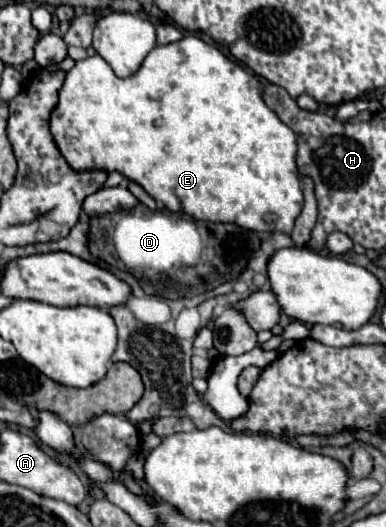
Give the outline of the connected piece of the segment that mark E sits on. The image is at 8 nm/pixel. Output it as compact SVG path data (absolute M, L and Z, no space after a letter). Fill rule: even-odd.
M184 36L182 40L170 44L170 46L156 46L144 60L144 64L140 66L140 70L128 78L118 78L112 68L108 66L108 62L104 58L100 58L98 54L86 60L76 62L76 66L68 72L64 86L60 90L60 100L58 106L54 108L52 120L50 120L50 128L54 134L54 140L62 152L62 156L68 160L68 164L74 170L106 170L106 172L122 172L128 180L140 184L154 200L162 202L168 210L172 212L184 212L190 214L196 220L210 220L210 222L232 222L238 224L246 230L254 230L254 232L272 232L272 230L280 230L284 234L290 234L294 228L294 220L298 218L298 214L302 212L302 188L300 188L300 174L298 174L298 166L296 166L296 134L276 116L276 112L272 112L264 100L262 100L262 82L258 80L258 76L254 76L252 72L248 72L242 64L230 60L228 56L224 56L216 46L206 44L202 38L198 36ZM266 214L276 214L276 222L268 222Z

